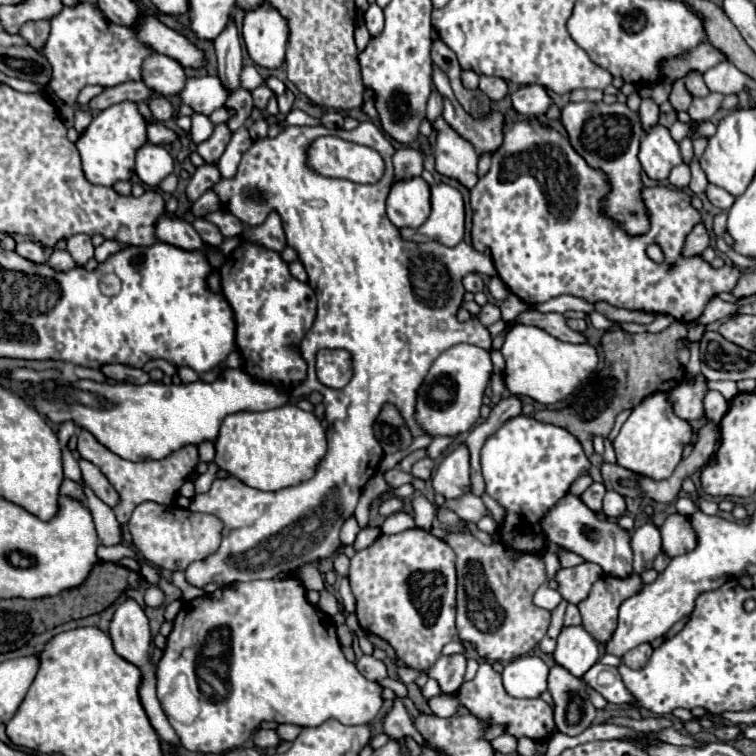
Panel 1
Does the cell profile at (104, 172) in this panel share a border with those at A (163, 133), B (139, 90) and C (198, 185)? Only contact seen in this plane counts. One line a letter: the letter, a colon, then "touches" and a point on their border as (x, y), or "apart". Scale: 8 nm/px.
A: touches (146, 133)
B: touches (115, 103)
C: apart

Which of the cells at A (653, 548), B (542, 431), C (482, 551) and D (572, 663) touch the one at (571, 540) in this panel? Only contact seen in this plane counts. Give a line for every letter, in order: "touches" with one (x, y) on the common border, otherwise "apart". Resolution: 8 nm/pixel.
A: touches (632, 552)
B: touches (547, 513)
C: apart
D: apart

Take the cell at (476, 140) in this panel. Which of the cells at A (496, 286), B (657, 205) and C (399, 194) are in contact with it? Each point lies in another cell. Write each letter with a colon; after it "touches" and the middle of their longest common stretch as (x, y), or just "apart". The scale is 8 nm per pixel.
A: apart
B: touches (501, 144)
C: apart

